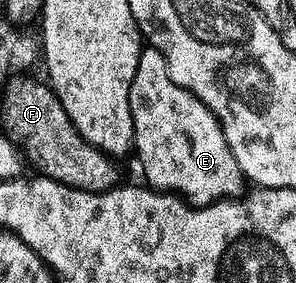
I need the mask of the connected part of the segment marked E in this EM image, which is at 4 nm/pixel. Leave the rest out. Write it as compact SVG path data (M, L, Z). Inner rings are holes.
M151 45L141 50L130 91L130 107L136 133L134 151L140 154L149 188L178 195L194 207L209 207L221 199L234 199L245 190L245 175L228 144L220 120L196 94L187 91L168 76L168 62L164 60L163 53Z

